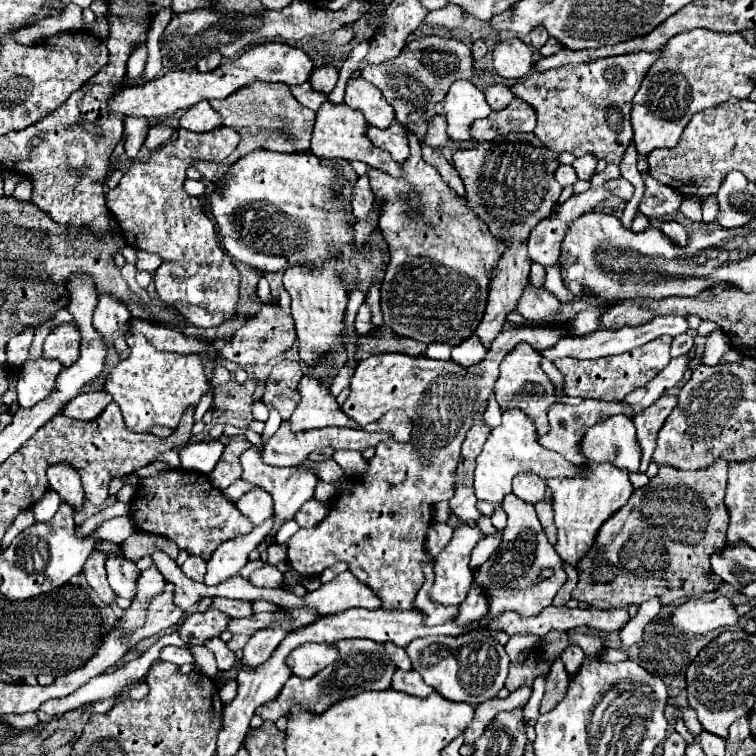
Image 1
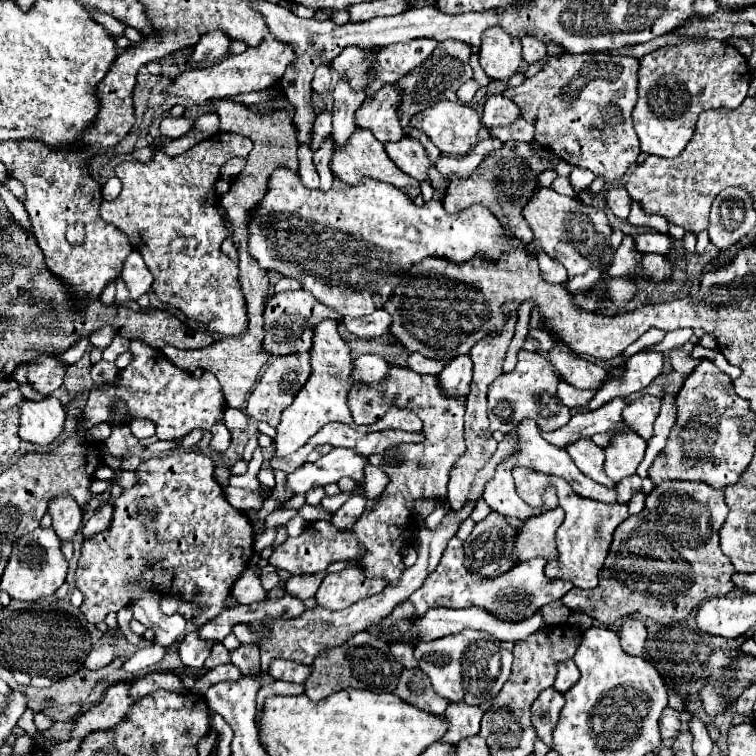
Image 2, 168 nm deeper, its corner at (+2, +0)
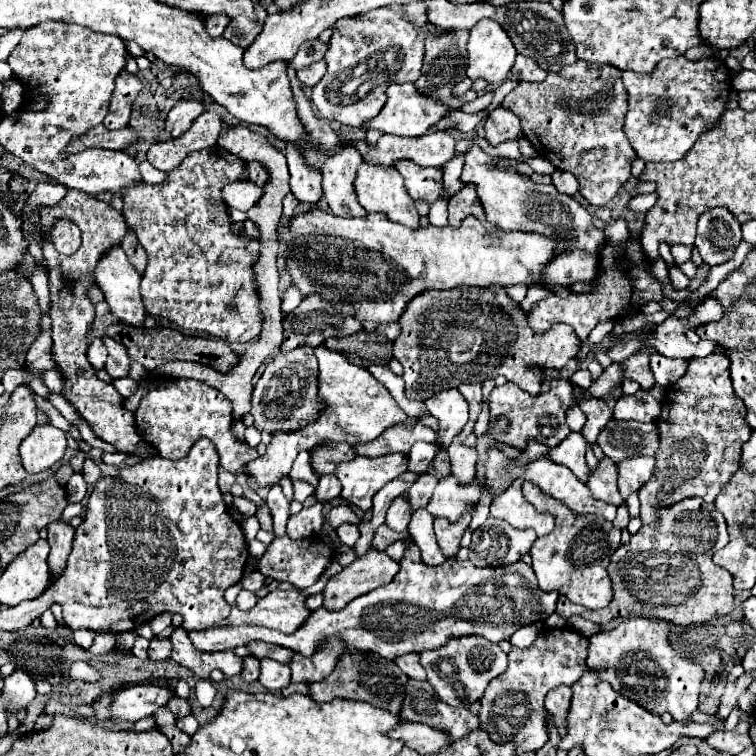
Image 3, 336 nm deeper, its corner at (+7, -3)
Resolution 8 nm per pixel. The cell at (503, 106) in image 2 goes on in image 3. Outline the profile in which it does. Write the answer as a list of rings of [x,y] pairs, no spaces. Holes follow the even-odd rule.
[[[498,107],[496,111],[492,111],[488,115],[484,131],[486,131],[486,141],[490,145],[494,145],[494,147],[504,143],[504,141],[512,141],[512,139],[522,139],[524,137],[524,133],[520,129],[520,119],[514,113],[502,109],[502,107]]]

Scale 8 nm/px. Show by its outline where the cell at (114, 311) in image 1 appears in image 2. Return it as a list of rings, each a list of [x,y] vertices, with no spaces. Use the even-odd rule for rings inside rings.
[[[101,326],[101,330],[95,330],[95,332],[89,336],[89,342],[91,342],[95,348],[105,350],[105,348],[111,344],[113,336],[115,336],[113,326]]]

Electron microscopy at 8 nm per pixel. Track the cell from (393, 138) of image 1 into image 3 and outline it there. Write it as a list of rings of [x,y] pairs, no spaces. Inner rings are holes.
[[[400,161],[396,165],[396,169],[404,177],[410,197],[414,197],[416,201],[420,199],[426,203],[434,203],[440,197],[448,197],[448,193],[444,191],[444,185],[442,185],[440,169],[434,169],[434,167],[424,169],[412,161]]]

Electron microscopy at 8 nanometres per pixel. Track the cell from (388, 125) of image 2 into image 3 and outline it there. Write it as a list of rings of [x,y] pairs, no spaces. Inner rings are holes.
[[[402,83],[402,85],[390,85],[388,91],[388,101],[384,105],[384,109],[378,113],[378,117],[374,117],[372,121],[368,121],[364,125],[364,129],[380,129],[384,133],[390,135],[402,135],[402,137],[420,137],[426,133],[428,127],[432,127],[434,123],[438,123],[446,113],[448,113],[448,105],[444,105],[438,99],[430,99],[422,93],[418,93],[414,83]]]

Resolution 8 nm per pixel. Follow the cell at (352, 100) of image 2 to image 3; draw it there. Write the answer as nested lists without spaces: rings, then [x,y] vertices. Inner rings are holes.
[[[346,145],[344,149],[336,151],[336,157],[332,155],[322,167],[324,199],[336,217],[366,217],[366,211],[354,193],[354,181],[360,163],[360,153]]]

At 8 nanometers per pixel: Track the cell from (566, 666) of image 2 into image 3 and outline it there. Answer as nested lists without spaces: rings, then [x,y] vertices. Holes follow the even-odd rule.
[[[556,687],[546,695],[546,711],[552,713],[552,721],[556,721],[558,733],[564,737],[564,717],[568,715],[572,689],[570,687]]]

